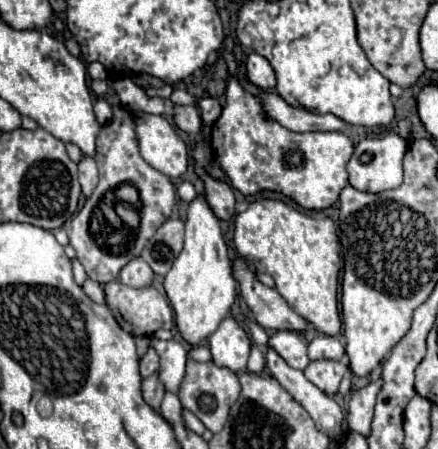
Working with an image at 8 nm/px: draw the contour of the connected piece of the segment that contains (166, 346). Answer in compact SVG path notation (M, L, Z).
M150 337L148 347L152 347L158 357L160 357L160 371L158 377L162 381L162 385L166 387L166 391L170 393L178 393L180 383L184 379L184 367L186 367L186 359L188 359L188 351L182 343L170 339L170 341L160 341L156 337Z

